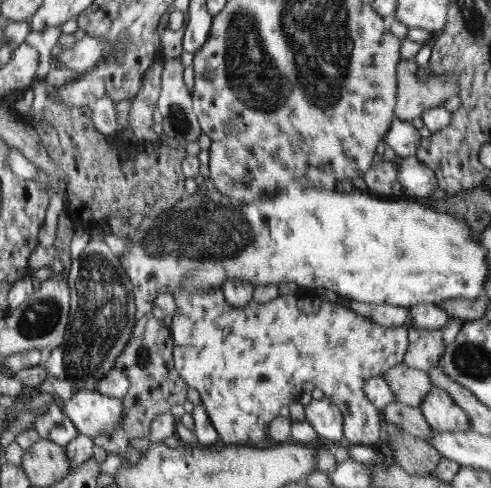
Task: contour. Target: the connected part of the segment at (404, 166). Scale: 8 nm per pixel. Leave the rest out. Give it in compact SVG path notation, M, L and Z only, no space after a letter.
M417 155L403 157L398 166L397 178L403 188L403 195L407 198L430 197L438 187L435 170L420 162Z

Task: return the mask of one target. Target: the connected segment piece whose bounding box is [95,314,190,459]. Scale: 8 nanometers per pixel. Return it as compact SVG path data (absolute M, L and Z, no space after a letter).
M152 314L139 315L124 351L116 358L114 369L128 376L130 388L123 398L124 419L112 437L98 437L95 443L112 454L134 459L132 446L138 438L150 439L150 424L159 414L174 410L175 404L190 402L190 385L176 369L172 331Z

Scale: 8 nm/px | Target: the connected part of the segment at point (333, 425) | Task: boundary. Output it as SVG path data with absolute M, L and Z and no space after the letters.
M326 397L322 399L303 398L306 421L314 427L320 440L328 444L335 440L343 440L344 418L342 412Z

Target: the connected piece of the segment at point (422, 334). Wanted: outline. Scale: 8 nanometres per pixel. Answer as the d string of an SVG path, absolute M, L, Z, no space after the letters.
M410 326L409 345L403 363L412 369L428 373L430 368L441 366L440 357L443 356L445 348L440 329L430 330Z

